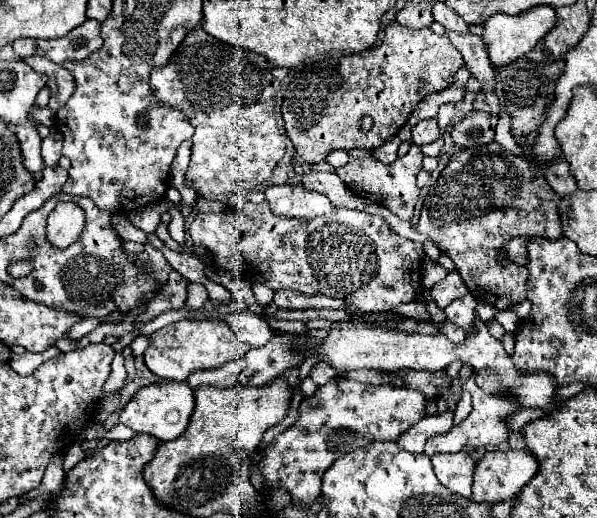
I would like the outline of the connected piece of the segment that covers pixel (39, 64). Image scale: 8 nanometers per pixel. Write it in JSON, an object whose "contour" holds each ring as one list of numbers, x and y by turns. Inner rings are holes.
{"contour":[[32,55,32,57,26,57,22,61,26,65,30,65,36,73,42,73,42,75,48,77,48,83,46,83,48,89,50,89,50,103,48,103,48,107,52,111,58,111,66,103,68,95,72,93,72,87,74,87,72,75,66,71,64,65,52,63,50,59,44,59,40,55]]}

